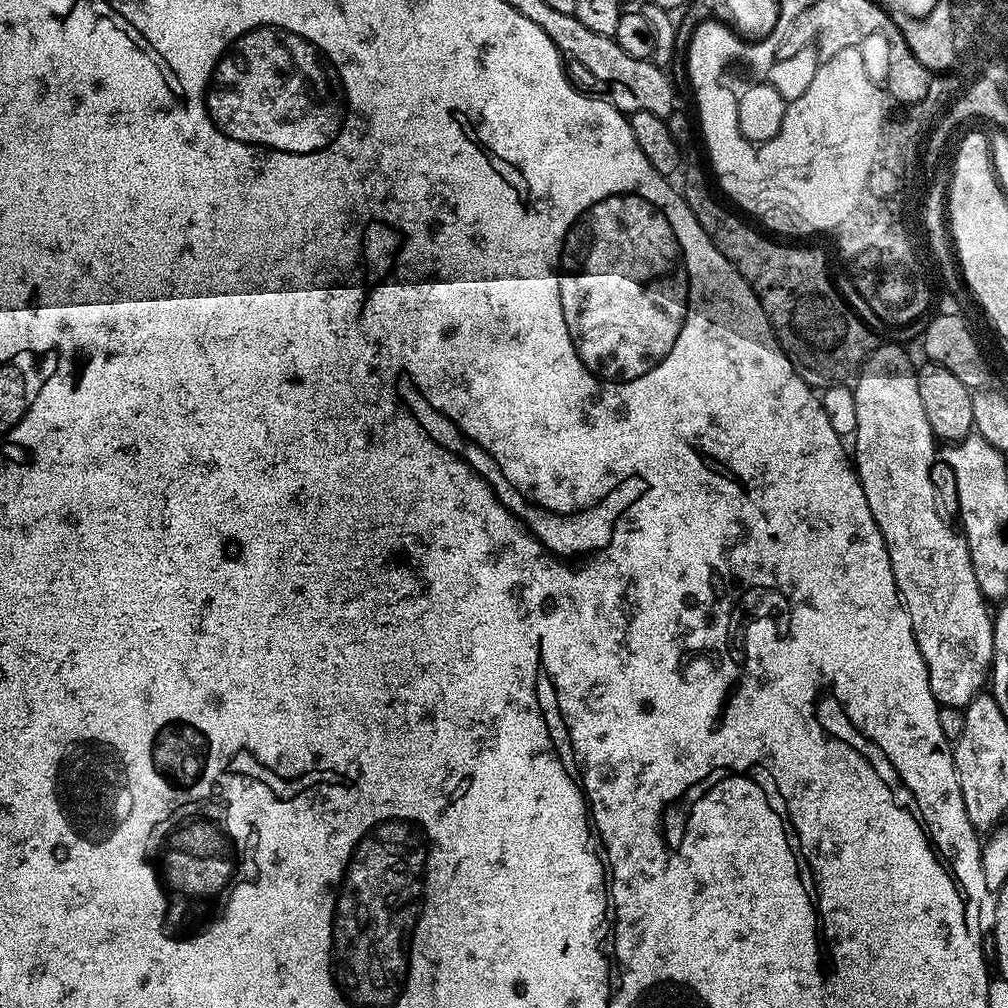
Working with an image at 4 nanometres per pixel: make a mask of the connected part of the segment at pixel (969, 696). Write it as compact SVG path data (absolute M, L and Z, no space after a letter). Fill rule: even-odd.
M881 343L864 361L854 381L858 406L854 467L886 542L896 588L928 667L930 690L937 704L963 710L990 680L993 617L978 586L968 541L944 521L936 501L932 463L938 460L938 441L922 410L916 373L911 358L896 344Z

